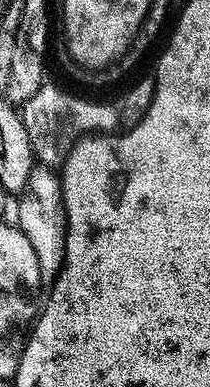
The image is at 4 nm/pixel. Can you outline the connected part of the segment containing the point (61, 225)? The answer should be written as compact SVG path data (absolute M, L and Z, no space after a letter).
M35 165L30 170L20 198L17 226L21 227L24 237L28 237L32 250L36 252L43 284L53 284L54 278L60 273L66 252L66 206L62 204L62 180L51 168Z

